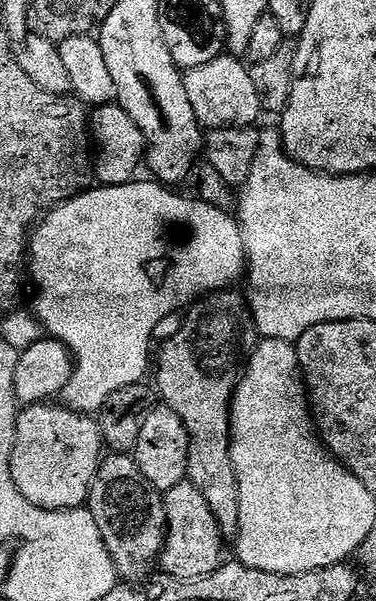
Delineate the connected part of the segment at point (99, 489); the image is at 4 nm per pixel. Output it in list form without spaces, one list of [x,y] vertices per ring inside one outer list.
[[[108,453],[99,463],[86,505],[101,532],[101,540],[107,545],[116,575],[127,584],[142,584],[152,577],[163,556],[167,517],[163,494],[145,480],[134,457]]]

